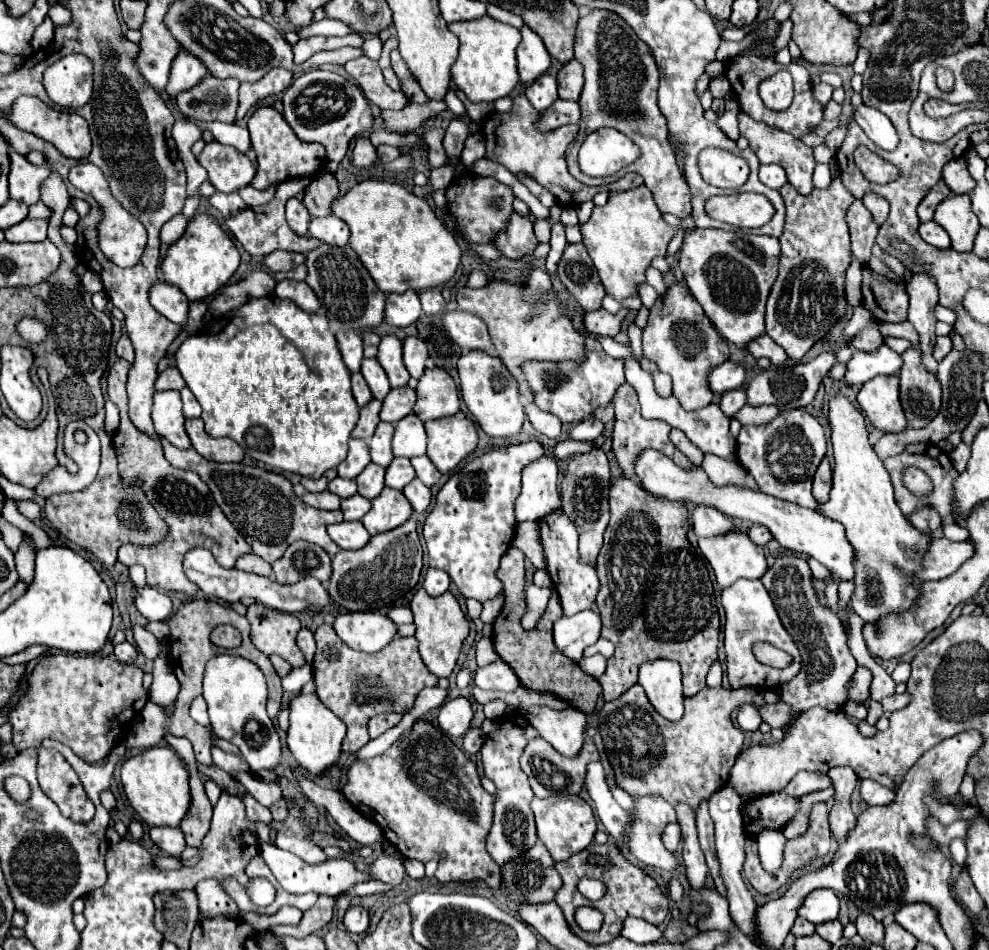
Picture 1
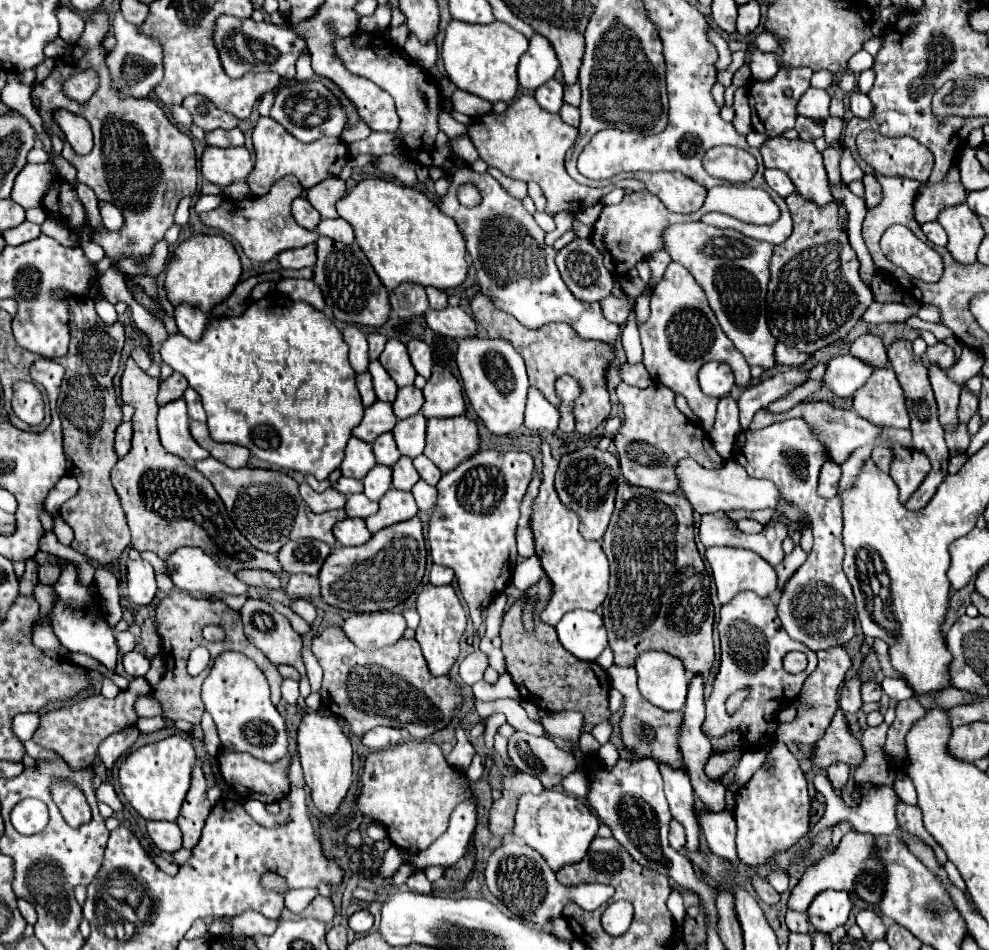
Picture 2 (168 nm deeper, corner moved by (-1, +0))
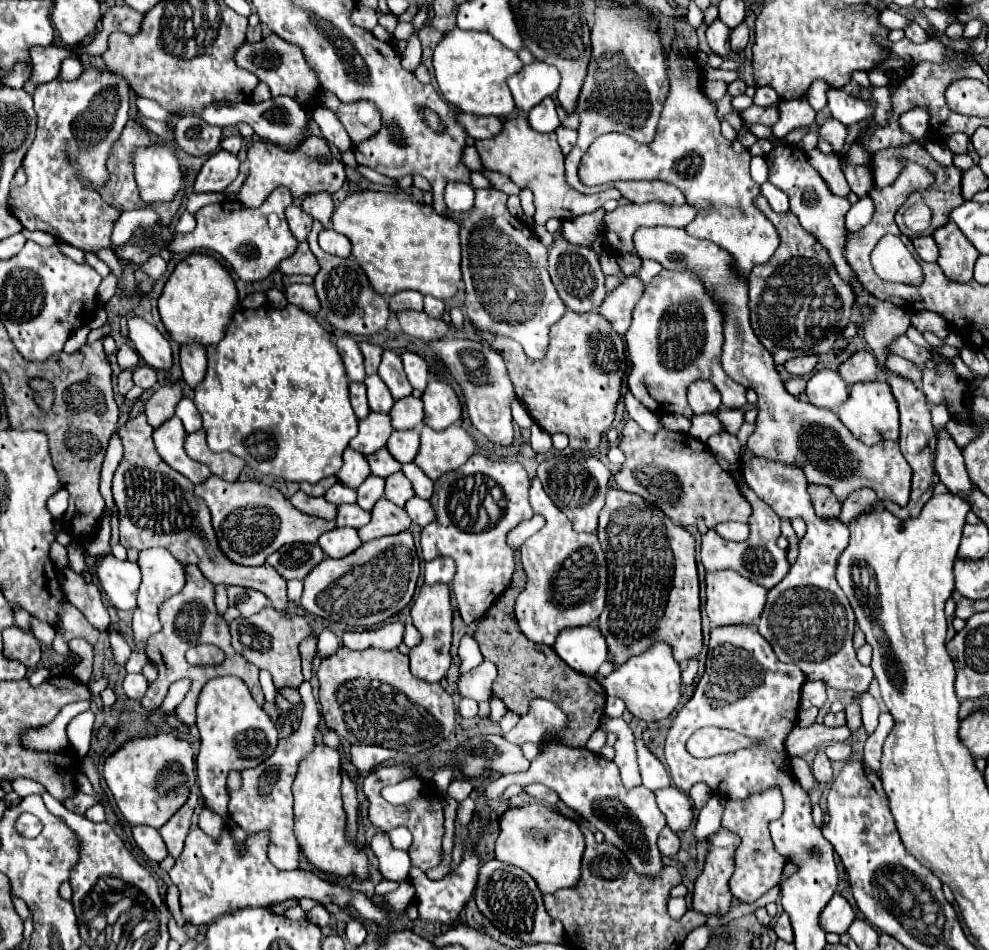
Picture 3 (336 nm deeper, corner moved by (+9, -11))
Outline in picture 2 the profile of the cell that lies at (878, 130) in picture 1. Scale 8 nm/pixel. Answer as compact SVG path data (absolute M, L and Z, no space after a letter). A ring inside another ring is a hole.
M854 92L850 96L850 110L854 112L854 116L858 118L870 118L870 112L872 112L872 102L866 94L862 92Z

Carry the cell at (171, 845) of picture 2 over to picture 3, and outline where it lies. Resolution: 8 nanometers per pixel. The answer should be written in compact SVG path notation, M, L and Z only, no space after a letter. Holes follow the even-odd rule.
M140 825L140 827L132 827L132 833L134 833L134 841L136 845L152 859L152 861L162 861L168 851L166 851L166 845L160 837L160 833L152 827L146 827L146 825Z

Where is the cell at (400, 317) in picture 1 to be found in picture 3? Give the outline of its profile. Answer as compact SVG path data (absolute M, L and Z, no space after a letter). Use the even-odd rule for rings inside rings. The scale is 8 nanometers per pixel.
M398 291L390 297L388 307L392 313L400 311L422 311L422 295L418 291Z

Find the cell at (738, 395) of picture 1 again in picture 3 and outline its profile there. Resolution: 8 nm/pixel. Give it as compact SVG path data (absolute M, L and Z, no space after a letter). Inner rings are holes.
M704 413L704 415L694 415L692 417L692 427L690 427L690 435L700 439L702 443L706 443L712 435L722 433L724 427L720 423L720 419L716 417L716 413Z

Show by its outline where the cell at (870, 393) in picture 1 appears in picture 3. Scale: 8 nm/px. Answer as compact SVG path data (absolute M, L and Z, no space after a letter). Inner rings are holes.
M882 379L870 381L870 383L856 383L850 387L850 397L848 401L840 407L838 411L840 421L852 431L852 435L856 435L856 439L864 441L866 445L874 445L878 441L886 441L886 439L898 439L900 433L900 425L898 425L898 407L896 407L896 399L890 391L890 385Z

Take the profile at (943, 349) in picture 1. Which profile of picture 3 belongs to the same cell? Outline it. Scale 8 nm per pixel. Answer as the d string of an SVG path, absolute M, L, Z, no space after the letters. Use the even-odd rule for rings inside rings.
M890 355L888 361L886 361L886 367L888 367L890 371L894 371L894 373L906 377L906 379L910 379L914 385L920 385L922 373L918 371L918 367L916 367L912 361L902 359L902 357L898 357L898 355Z

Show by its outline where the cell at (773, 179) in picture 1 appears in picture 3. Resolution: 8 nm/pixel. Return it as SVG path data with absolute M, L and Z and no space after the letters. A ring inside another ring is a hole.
M768 181L762 183L760 191L762 191L762 195L768 199L770 207L772 207L776 213L784 213L784 211L788 211L788 197L784 195L784 191L780 191L778 187L774 187L774 185L768 183Z

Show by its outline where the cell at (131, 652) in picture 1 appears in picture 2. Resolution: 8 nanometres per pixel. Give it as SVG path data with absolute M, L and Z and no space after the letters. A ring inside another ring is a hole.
M136 650L124 654L122 662L124 662L124 668L126 668L128 676L132 676L132 678L146 676L146 672L150 670L150 660L146 660L146 656L142 656L142 654L136 652Z

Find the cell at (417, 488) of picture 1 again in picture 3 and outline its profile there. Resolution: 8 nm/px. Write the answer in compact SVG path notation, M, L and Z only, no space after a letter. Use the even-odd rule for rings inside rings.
M416 495L412 499L408 499L408 503L406 503L404 509L410 515L410 519L414 523L418 523L420 527L426 527L434 519L434 509L432 509L430 501L424 501L424 499L416 497Z

